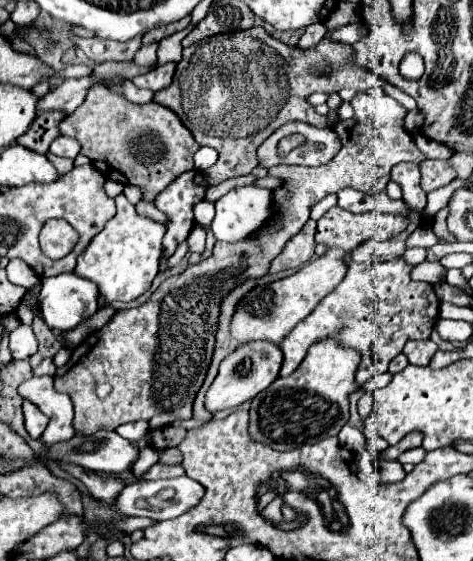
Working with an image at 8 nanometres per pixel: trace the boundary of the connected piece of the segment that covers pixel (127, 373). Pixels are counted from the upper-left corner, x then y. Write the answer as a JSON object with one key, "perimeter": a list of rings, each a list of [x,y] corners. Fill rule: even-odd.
{"perimeter":[[[379,96],[375,106],[371,108],[371,114],[365,120],[355,120],[353,124],[343,124],[345,128],[339,130],[341,138],[341,152],[323,166],[307,168],[307,166],[273,166],[269,168],[269,176],[275,176],[281,182],[279,188],[273,190],[273,202],[271,202],[271,218],[257,230],[257,234],[251,234],[249,238],[241,242],[217,242],[215,252],[201,260],[199,264],[187,268],[185,272],[167,278],[159,290],[151,294],[151,298],[133,310],[119,310],[115,316],[97,332],[89,334],[83,344],[79,344],[73,354],[71,362],[67,366],[57,368],[55,374],[55,390],[65,392],[75,408],[75,430],[89,436],[97,430],[115,430],[121,424],[135,422],[135,420],[151,420],[159,414],[171,414],[173,418],[191,418],[191,406],[195,400],[195,394],[199,386],[205,380],[207,366],[211,362],[213,346],[215,346],[215,332],[217,332],[217,316],[219,316],[219,304],[223,296],[243,282],[245,278],[257,278],[269,272],[271,260],[281,254],[287,240],[291,240],[309,220],[313,204],[323,200],[327,194],[333,194],[343,188],[355,188],[367,194],[383,192],[391,168],[399,164],[401,160],[413,160],[415,164],[423,162],[425,156],[415,146],[413,138],[403,130],[403,118],[407,110],[399,106],[389,96]],[[103,386],[103,396],[97,394],[97,390]]]}

